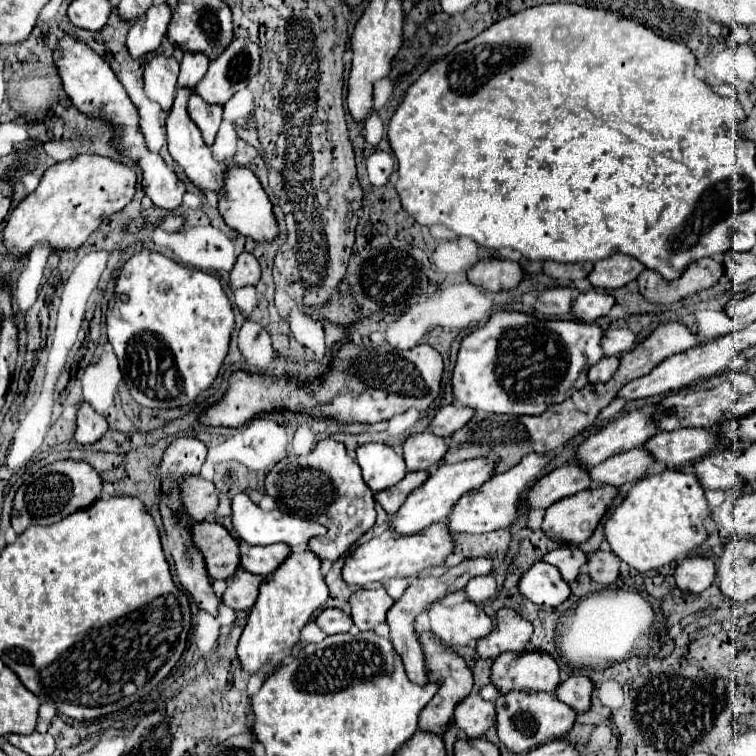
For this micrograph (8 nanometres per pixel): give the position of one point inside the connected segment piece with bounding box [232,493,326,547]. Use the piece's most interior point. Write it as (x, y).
(256, 527)

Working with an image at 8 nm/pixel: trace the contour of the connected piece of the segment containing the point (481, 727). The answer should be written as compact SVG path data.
M472 691L454 711L454 723L472 739L482 737L492 725L496 725L494 703L482 699L476 691Z

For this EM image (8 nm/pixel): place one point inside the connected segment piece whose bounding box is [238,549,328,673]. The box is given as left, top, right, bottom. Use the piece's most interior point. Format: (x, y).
(287, 600)

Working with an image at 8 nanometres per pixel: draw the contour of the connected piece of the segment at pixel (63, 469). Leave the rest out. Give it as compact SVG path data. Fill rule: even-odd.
M54 461L42 467L32 479L26 479L16 491L12 505L12 527L22 533L30 525L54 525L78 509L92 505L100 499L102 481L94 467L84 461Z

